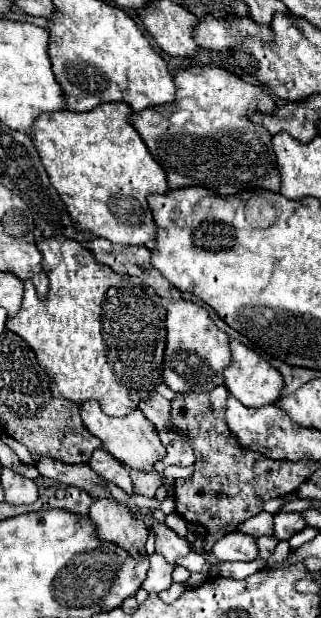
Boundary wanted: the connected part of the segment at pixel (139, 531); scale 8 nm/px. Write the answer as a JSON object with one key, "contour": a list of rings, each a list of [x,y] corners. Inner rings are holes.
{"contour":[[[94,501],[90,507],[90,519],[96,525],[100,541],[116,543],[130,555],[144,555],[144,543],[148,531],[142,521],[134,521],[126,509],[118,509],[112,501]]]}

